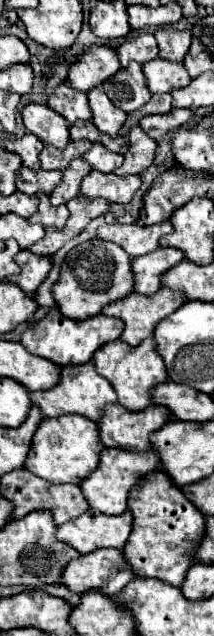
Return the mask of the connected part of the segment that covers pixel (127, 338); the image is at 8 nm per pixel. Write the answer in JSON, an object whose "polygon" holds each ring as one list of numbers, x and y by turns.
{"polygon":[[163,286,153,296,133,292,127,298,121,298,119,302,111,302,111,306,103,308,103,314,121,318,125,322,125,330,119,338,129,346,137,346,145,338,153,336,155,326,165,316,175,312,185,300,187,296,183,292]]}

